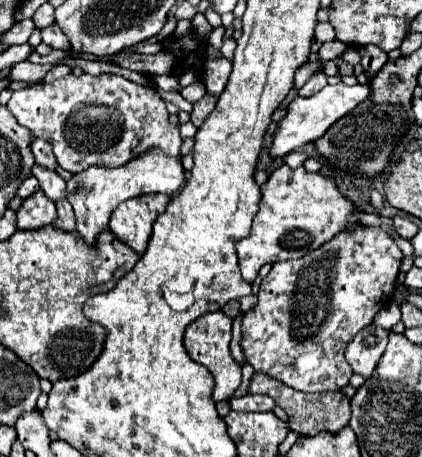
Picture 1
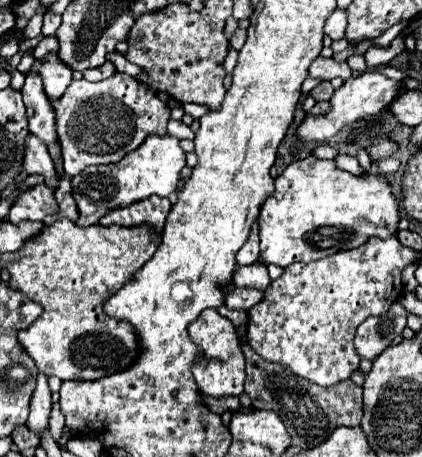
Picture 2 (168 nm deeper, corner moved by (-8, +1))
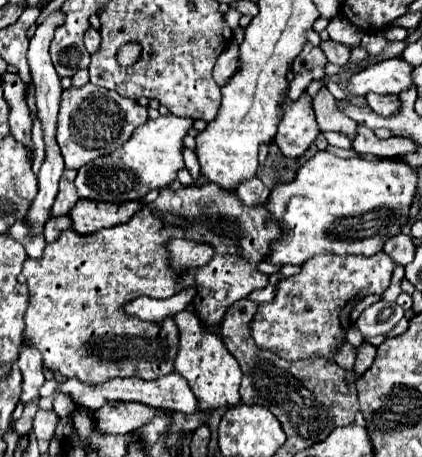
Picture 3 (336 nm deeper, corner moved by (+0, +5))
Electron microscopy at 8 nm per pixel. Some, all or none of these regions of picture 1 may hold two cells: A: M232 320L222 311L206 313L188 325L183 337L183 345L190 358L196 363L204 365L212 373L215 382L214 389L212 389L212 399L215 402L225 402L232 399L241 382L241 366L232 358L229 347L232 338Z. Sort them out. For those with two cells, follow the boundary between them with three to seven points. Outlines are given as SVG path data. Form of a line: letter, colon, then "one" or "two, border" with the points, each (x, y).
A: one

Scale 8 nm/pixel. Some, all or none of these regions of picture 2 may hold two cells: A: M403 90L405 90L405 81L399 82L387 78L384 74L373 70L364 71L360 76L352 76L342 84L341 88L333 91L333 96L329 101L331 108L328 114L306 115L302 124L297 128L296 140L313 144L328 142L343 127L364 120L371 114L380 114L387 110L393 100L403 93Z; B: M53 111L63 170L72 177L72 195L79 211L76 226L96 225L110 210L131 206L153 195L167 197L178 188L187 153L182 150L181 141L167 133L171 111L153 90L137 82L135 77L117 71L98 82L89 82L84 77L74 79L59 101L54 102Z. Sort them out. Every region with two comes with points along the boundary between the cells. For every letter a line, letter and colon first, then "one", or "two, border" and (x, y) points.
A: one
B: two, border (166, 133), (150, 133), (134, 150), (118, 161), (88, 165), (72, 177)

